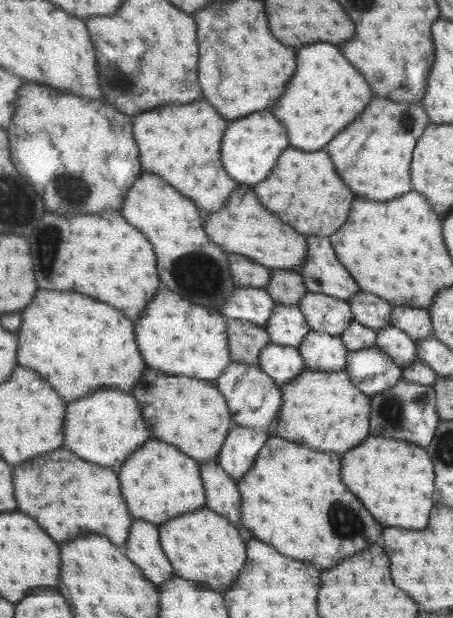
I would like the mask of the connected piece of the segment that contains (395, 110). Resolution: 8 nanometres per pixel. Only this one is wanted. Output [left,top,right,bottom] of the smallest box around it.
[325,99,429,201]

